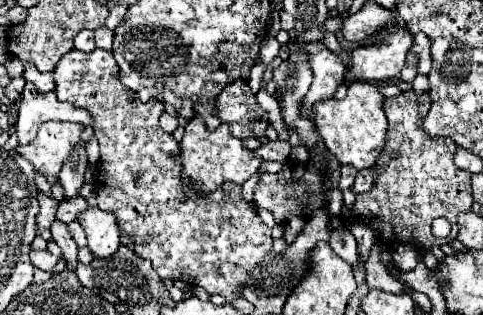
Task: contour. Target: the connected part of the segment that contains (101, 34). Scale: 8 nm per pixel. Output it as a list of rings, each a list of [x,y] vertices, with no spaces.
[[[98,28],[94,30],[96,36],[96,46],[104,48],[104,50],[112,50],[112,32],[108,28]]]

